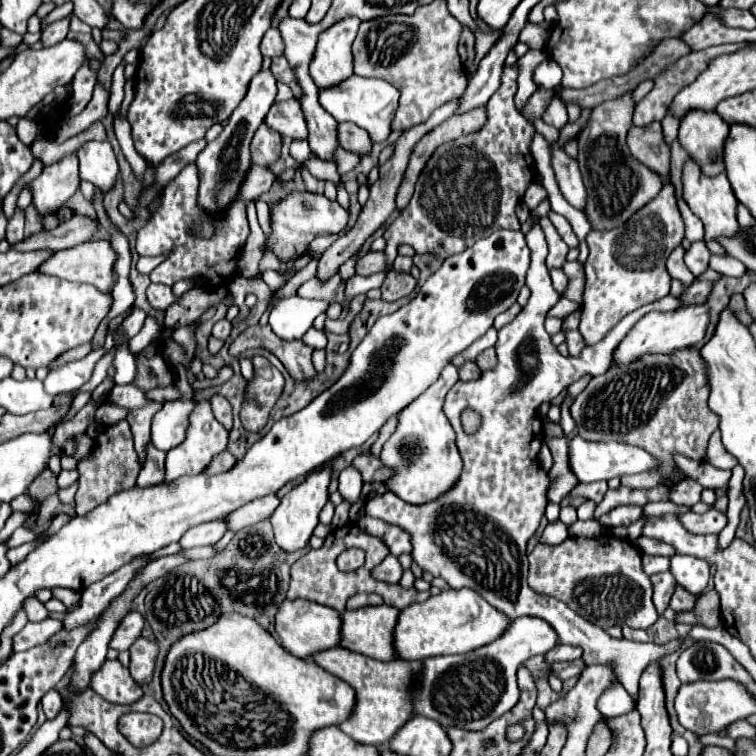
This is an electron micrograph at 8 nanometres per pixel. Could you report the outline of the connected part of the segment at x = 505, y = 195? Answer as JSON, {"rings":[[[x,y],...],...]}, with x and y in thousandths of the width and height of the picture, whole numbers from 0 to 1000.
{"rings":[[[665,87],[663,98],[663,114],[660,119],[649,127],[644,135],[644,161],[639,164],[636,172],[610,180],[604,185],[583,190],[567,214],[562,217],[552,243],[549,243],[549,257],[536,278],[528,280],[528,286],[512,299],[507,315],[512,317],[512,347],[517,354],[520,341],[525,339],[525,328],[530,323],[541,323],[549,328],[552,336],[575,336],[578,341],[589,344],[599,336],[610,336],[620,325],[631,320],[631,307],[634,315],[647,312],[655,304],[687,304],[687,288],[681,283],[684,272],[692,267],[692,257],[702,241],[710,235],[710,220],[708,209],[702,204],[702,185],[705,185],[705,167],[684,148],[679,127],[684,122],[684,101],[687,101],[687,87]]]}

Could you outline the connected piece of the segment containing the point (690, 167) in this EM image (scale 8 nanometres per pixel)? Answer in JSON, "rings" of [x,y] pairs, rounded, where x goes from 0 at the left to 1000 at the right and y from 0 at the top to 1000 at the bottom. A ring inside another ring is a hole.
{"rings":[[[909,212],[903,220],[903,265],[917,278],[917,283],[927,288],[933,299],[933,317],[943,317],[948,312],[972,312],[978,307],[978,296],[972,288],[972,275],[978,267],[959,230],[938,235],[925,225],[925,217],[919,217],[919,212]]]}

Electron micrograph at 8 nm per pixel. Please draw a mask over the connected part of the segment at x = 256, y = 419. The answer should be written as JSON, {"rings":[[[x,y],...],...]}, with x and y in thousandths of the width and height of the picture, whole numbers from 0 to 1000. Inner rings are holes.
{"rings":[[[337,471],[335,484],[337,500],[327,511],[319,558],[329,571],[343,571],[351,563],[369,521],[374,519],[377,503],[374,495],[348,471]]]}

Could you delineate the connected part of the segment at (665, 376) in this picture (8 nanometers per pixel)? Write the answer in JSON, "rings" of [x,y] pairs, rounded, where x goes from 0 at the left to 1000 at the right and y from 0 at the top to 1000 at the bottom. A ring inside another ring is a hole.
{"rings":[[[922,460],[893,463],[890,468],[856,468],[856,471],[840,476],[840,479],[835,479],[835,481],[816,481],[816,484],[808,484],[800,495],[782,500],[779,508],[776,508],[776,513],[758,529],[758,534],[755,534],[755,550],[758,550],[761,561],[763,561],[763,571],[766,571],[766,577],[769,577],[771,582],[782,582],[782,585],[819,582],[819,585],[840,587],[840,590],[845,590],[845,593],[858,595],[866,606],[872,606],[872,608],[877,611],[877,619],[880,619],[880,622],[888,622],[888,616],[890,616],[890,601],[893,601],[893,598],[896,598],[896,601],[906,601],[906,603],[911,603],[911,606],[917,606],[917,608],[930,608],[933,595],[935,595],[938,577],[951,566],[952,553],[946,545],[938,542],[935,521],[938,521],[938,516],[935,516],[935,489],[930,489],[930,474],[925,474],[925,463],[922,463]]]}

